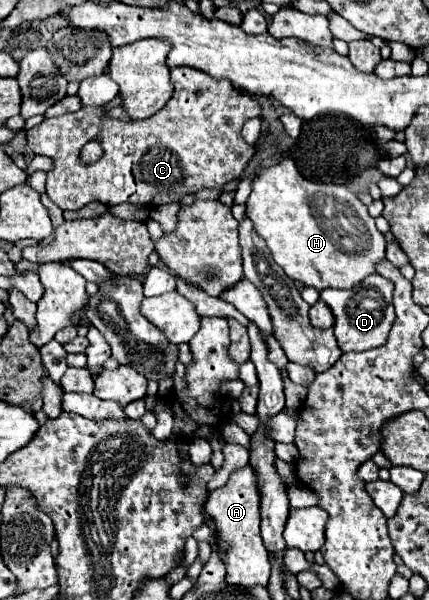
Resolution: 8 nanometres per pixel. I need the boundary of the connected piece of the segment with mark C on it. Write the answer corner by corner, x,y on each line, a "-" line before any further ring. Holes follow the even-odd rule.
186,66
172,68
170,80
174,86
170,102
144,122
118,122
106,118
102,108
82,108
80,112
70,112
58,118
44,118
38,126
26,130
28,148
34,154
56,160
54,170
48,172
46,180
46,194
54,204
58,204
62,210
78,210
90,202
102,202
106,206
130,202
136,206
154,208
160,204
178,202
186,194
194,194
202,188
224,188
242,174
254,154
254,146
244,142
240,130
248,118
260,116
258,100
234,88
228,80
210,78
208,74
-
94,138
102,142
104,156
94,164
80,164
80,148

